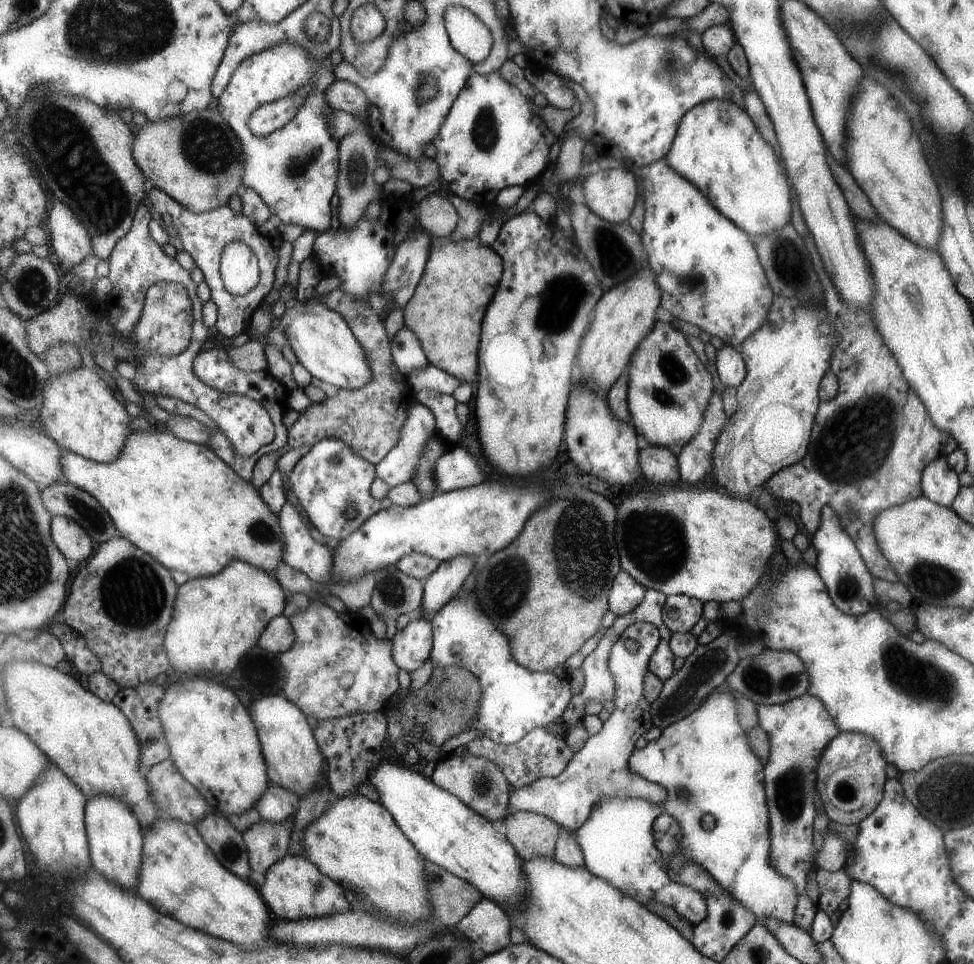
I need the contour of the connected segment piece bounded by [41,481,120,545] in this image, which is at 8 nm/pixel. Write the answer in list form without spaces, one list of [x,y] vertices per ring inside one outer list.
[[[56,481],[43,488],[41,494],[51,516],[71,518],[99,545],[120,535],[109,512],[89,492],[71,483]]]

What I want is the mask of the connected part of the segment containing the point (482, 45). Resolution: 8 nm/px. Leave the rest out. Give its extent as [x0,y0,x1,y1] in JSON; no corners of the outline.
[444,6,494,63]

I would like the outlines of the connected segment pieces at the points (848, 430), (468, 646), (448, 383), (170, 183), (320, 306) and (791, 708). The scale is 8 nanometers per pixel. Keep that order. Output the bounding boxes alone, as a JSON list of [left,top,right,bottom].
[[762,233,957,582],[431,596,573,745],[405,363,463,395],[133,107,245,213],[281,299,374,389],[756,692,839,932]]

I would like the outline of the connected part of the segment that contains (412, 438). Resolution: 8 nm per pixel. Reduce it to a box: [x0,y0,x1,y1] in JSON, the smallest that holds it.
[378,403,436,488]

